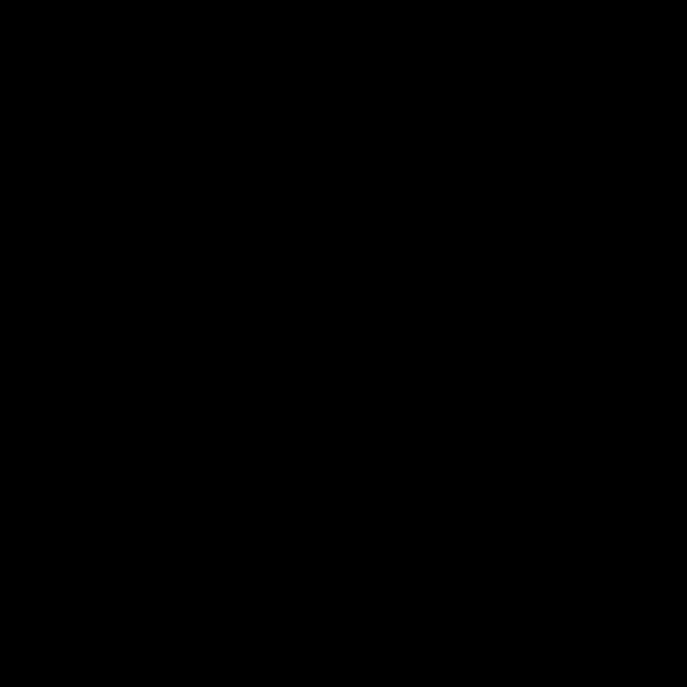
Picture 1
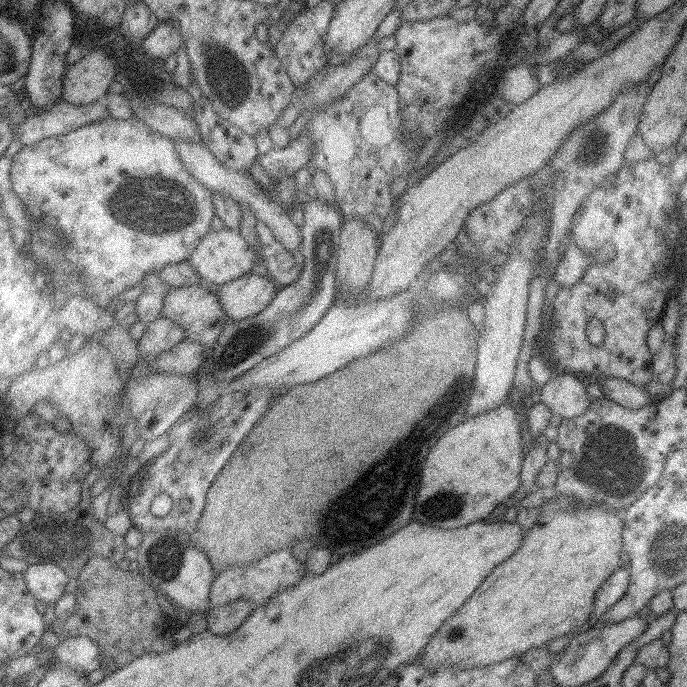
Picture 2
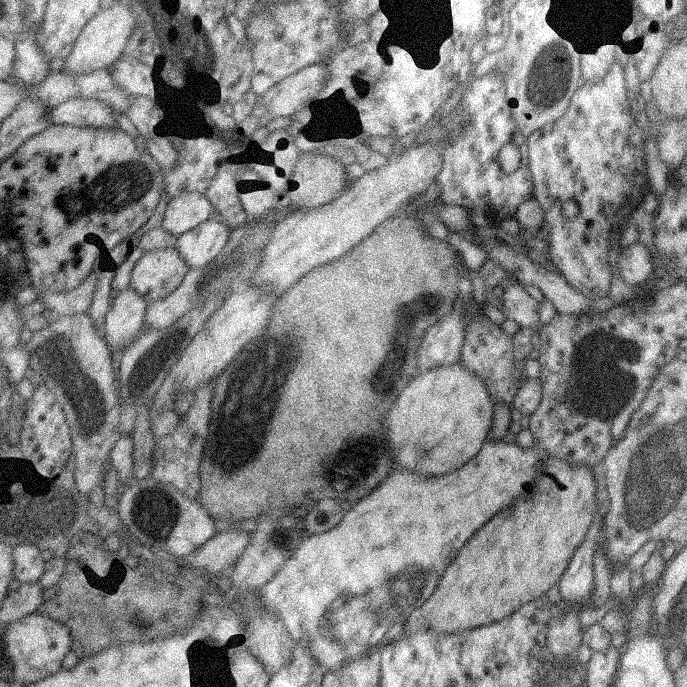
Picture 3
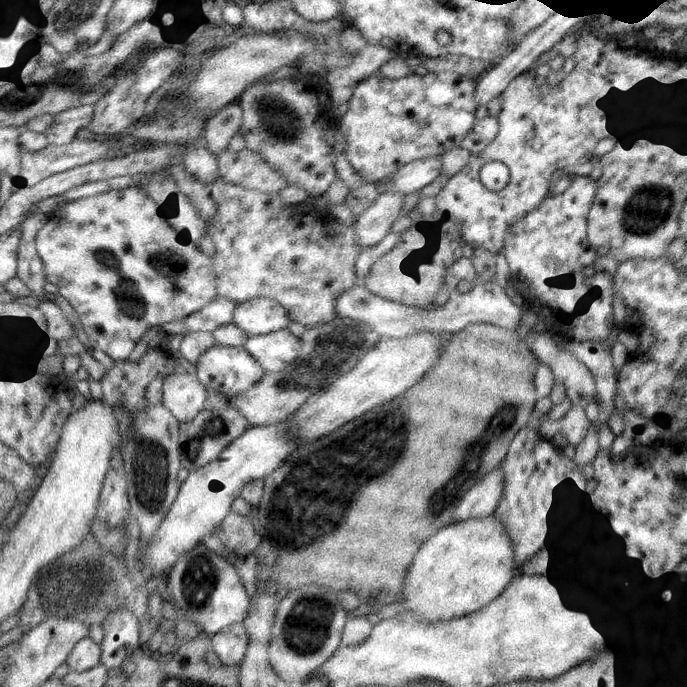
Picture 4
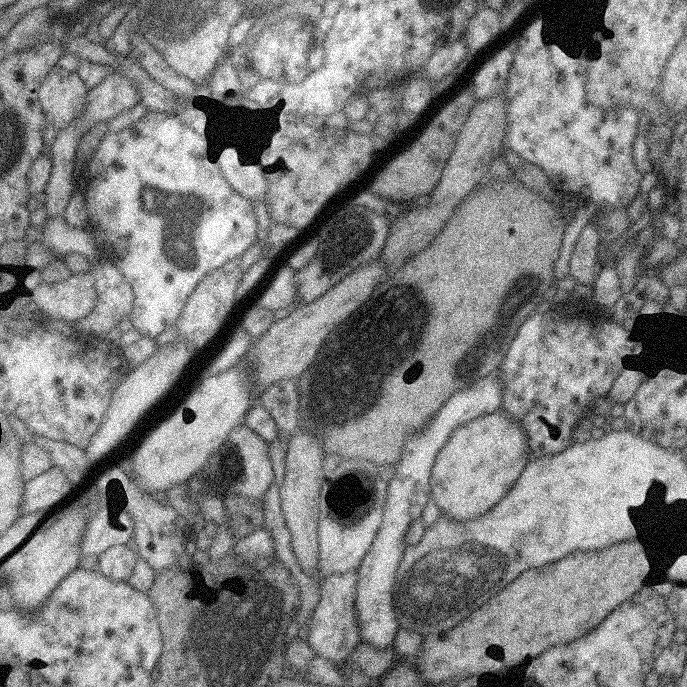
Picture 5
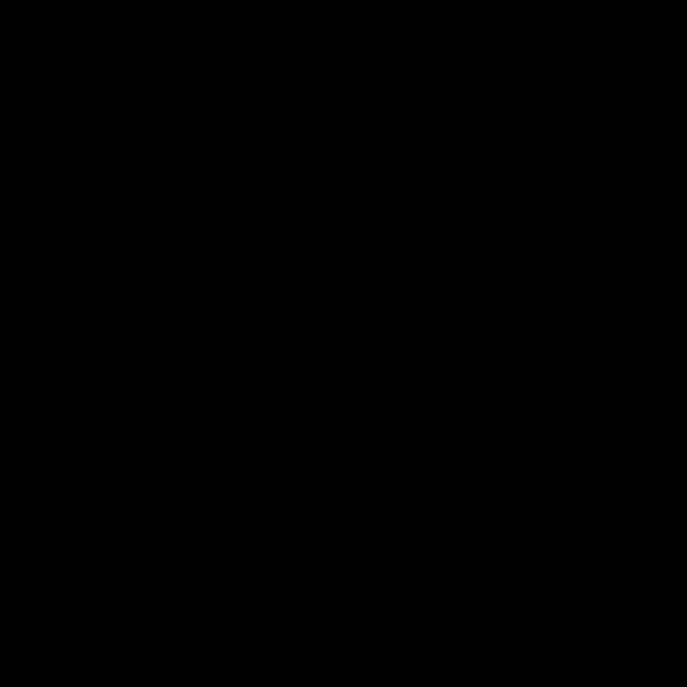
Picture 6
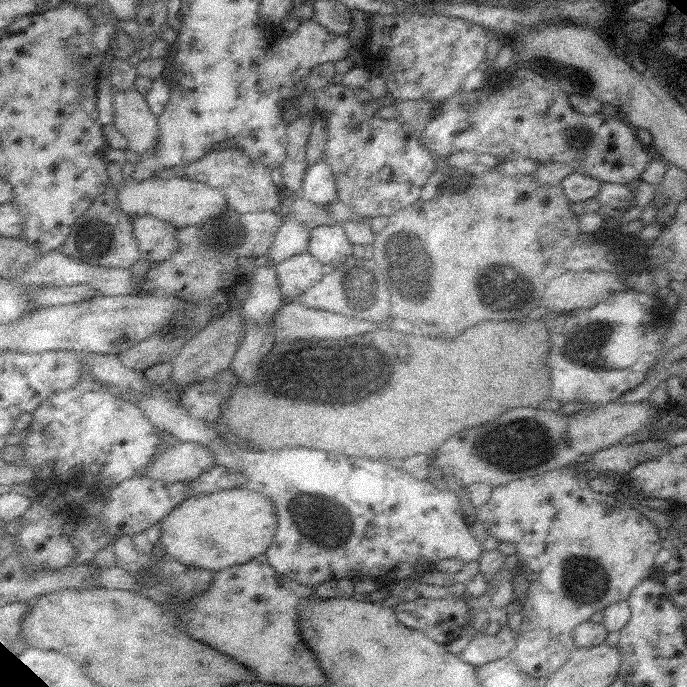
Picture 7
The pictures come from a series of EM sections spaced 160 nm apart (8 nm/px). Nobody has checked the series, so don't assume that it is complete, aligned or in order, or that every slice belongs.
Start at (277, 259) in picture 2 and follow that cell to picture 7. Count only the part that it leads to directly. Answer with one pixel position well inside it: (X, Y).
(358, 146)

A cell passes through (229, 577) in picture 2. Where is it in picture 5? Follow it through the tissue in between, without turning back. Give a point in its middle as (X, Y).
(258, 545)

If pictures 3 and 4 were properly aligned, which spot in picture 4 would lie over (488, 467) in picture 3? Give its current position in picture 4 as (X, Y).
(518, 607)

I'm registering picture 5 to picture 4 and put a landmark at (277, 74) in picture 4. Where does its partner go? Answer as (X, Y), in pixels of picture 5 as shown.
(266, 0)

